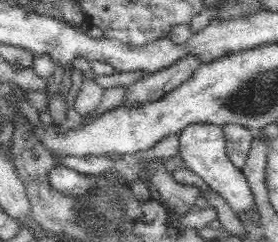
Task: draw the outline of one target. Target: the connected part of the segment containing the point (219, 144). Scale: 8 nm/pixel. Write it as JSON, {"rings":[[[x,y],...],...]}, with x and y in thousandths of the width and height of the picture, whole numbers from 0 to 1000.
{"rings":[[[687,512],[644,550],[644,640],[658,657],[658,682],[719,723],[745,764],[777,789],[806,826],[835,876],[878,888],[896,872],[924,876],[914,839],[914,798],[871,702],[835,678],[835,661],[813,640],[813,574],[799,521],[770,512]]]}

